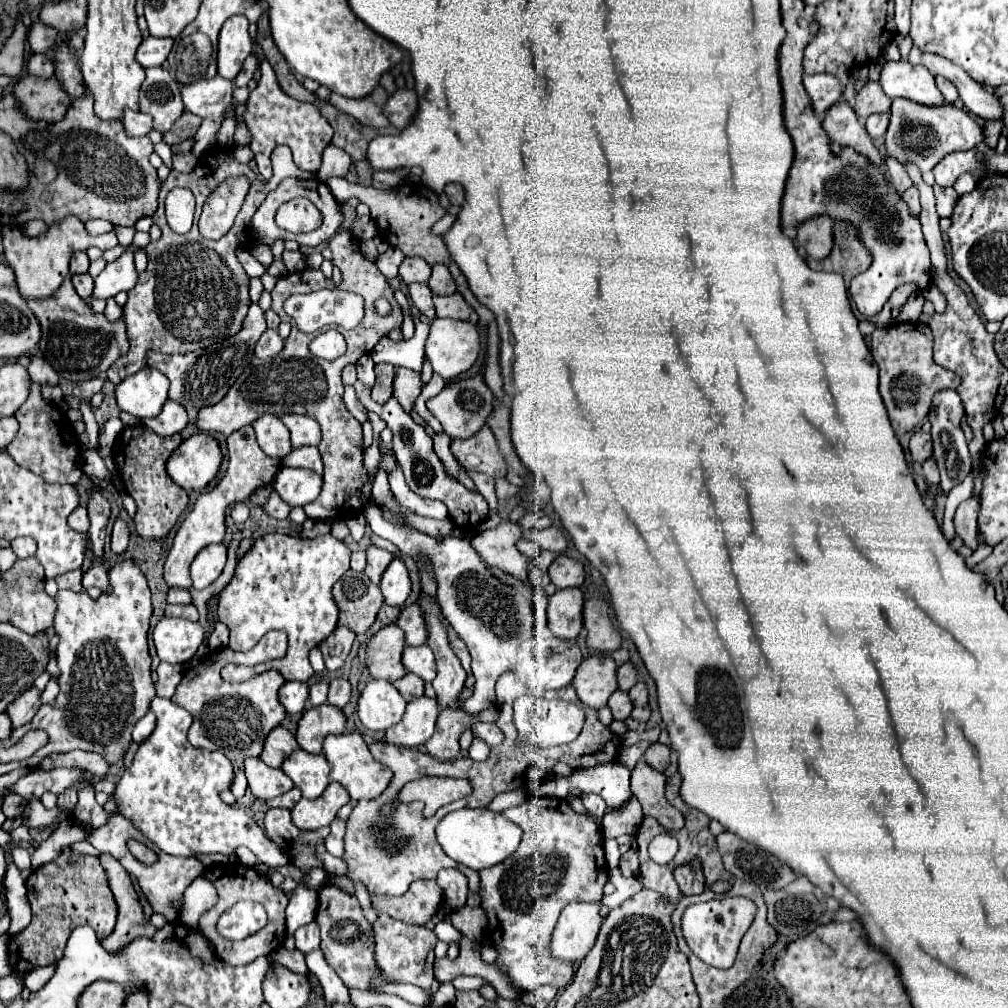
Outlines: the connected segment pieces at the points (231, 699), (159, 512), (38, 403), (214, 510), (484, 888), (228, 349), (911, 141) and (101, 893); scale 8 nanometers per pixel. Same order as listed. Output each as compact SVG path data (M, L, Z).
M269 631L267 635L263 635L263 639L253 649L249 649L245 653L237 653L231 649L209 653L201 665L191 667L183 675L181 683L177 685L175 695L171 697L173 703L185 707L193 715L193 725L189 729L189 741L195 747L219 749L233 763L235 779L231 785L231 793L235 797L241 797L247 789L243 761L247 757L259 757L261 749L263 749L263 739L269 735L269 731L273 727L277 727L285 719L285 709L277 699L277 691L285 683L285 679L277 671L269 671L269 673L261 673L261 675L249 679L247 683L231 685L221 679L219 671L227 663L257 665L257 663L263 663L269 659L279 659L285 655L285 651L287 651L287 635L283 635L283 631Z
M141 425L125 427L113 443L113 461L115 461L117 475L119 475L125 491L139 505L139 511L135 517L135 527L141 537L149 537L149 539L165 537L171 531L171 527L177 523L177 517L187 507L189 497L187 497L185 489L175 485L169 479L169 475L165 473L165 461L179 443L181 443L179 433L161 437Z
M31 383L31 393L27 401L15 411L15 419L19 421L19 431L15 439L7 445L7 453L13 457L13 461L49 483L77 485L79 477L83 475L83 461L77 439L71 431L71 423L57 407L43 401L41 387L37 383Z
M251 425L231 433L227 437L227 451L229 451L229 465L225 471L225 477L211 489L205 491L197 497L191 513L185 517L181 527L177 529L173 547L169 551L169 557L165 561L165 581L169 587L191 587L191 577L189 577L189 563L195 559L195 555L211 545L211 543L221 543L225 537L225 513L229 507L235 503L247 499L255 489L271 485L273 477L279 471L281 461L277 457L269 457L263 453L263 449L257 445L255 431Z
M535 795L517 807L505 809L503 815L523 829L523 837L521 837L517 851L507 861L503 861L491 869L479 871L481 909L487 915L485 939L497 949L495 965L509 977L513 989L529 993L541 985L553 985L557 989L567 987L567 983L573 979L573 967L571 967L571 963L555 963L555 959L549 957L547 943L549 943L549 935L555 927L555 921L559 919L559 913L563 911L565 905L569 905L571 901L599 903L603 897L603 885L607 883L607 863L603 857L601 827L595 825L591 819L587 819L587 815L575 813L565 799Z
M253 303L243 321L243 329L237 335L233 335L231 339L213 343L211 347L207 347L203 351L193 351L187 355L163 355L163 353L151 351L147 365L161 369L161 373L171 381L169 397L173 401L181 403L189 413L193 413L203 407L215 405L223 399L223 395L229 391L229 387L235 383L235 379L249 365L249 357L253 355L255 343L257 343L259 335L263 335L265 329L267 329L267 325L263 319L263 311L257 303Z
M897 97L891 105L891 121L885 133L885 155L895 157L901 165L913 163L921 173L933 171L935 165L929 165L929 157L941 161L945 155L955 151L969 151L975 143L983 141L981 125L963 109L957 109L951 103L929 107L915 103L911 99Z
M67 847L59 859L39 867L29 875L27 897L33 909L33 919L19 935L9 939L9 963L17 973L29 973L35 967L59 961L73 927L89 925L95 929L97 939L101 941L111 935L117 921L117 903L99 859L81 857L77 863L69 865Z

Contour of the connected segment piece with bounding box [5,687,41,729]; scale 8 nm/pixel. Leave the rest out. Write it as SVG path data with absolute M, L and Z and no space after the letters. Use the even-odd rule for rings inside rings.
M31 687L31 691L23 691L23 695L19 695L19 699L15 699L15 703L11 703L11 707L7 707L7 715L11 719L13 729L19 729L25 723L31 723L31 719L35 717L37 709L41 707L41 691Z

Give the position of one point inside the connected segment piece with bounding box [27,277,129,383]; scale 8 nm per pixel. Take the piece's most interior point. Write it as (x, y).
(80, 344)

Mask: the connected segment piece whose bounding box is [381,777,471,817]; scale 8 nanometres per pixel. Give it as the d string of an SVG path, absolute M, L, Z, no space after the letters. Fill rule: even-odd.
M423 777L423 779L407 783L391 803L381 807L381 813L391 817L391 813L397 809L397 805L411 803L411 801L423 801L425 807L437 807L439 809L451 801L463 799L469 793L471 793L471 785L465 779Z

